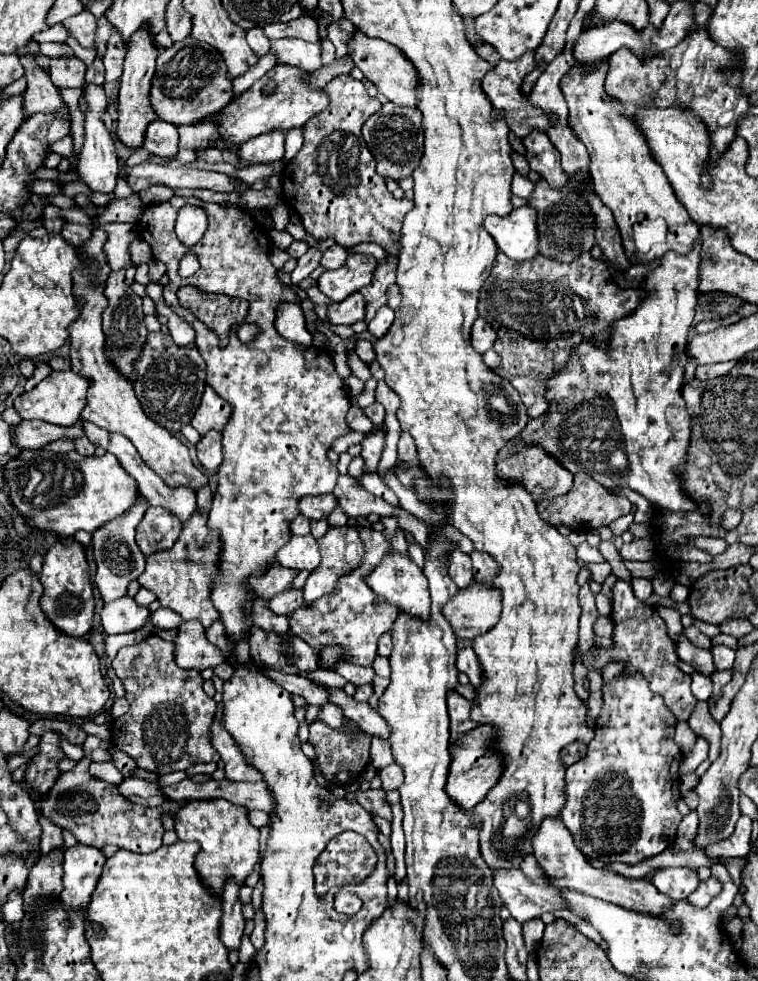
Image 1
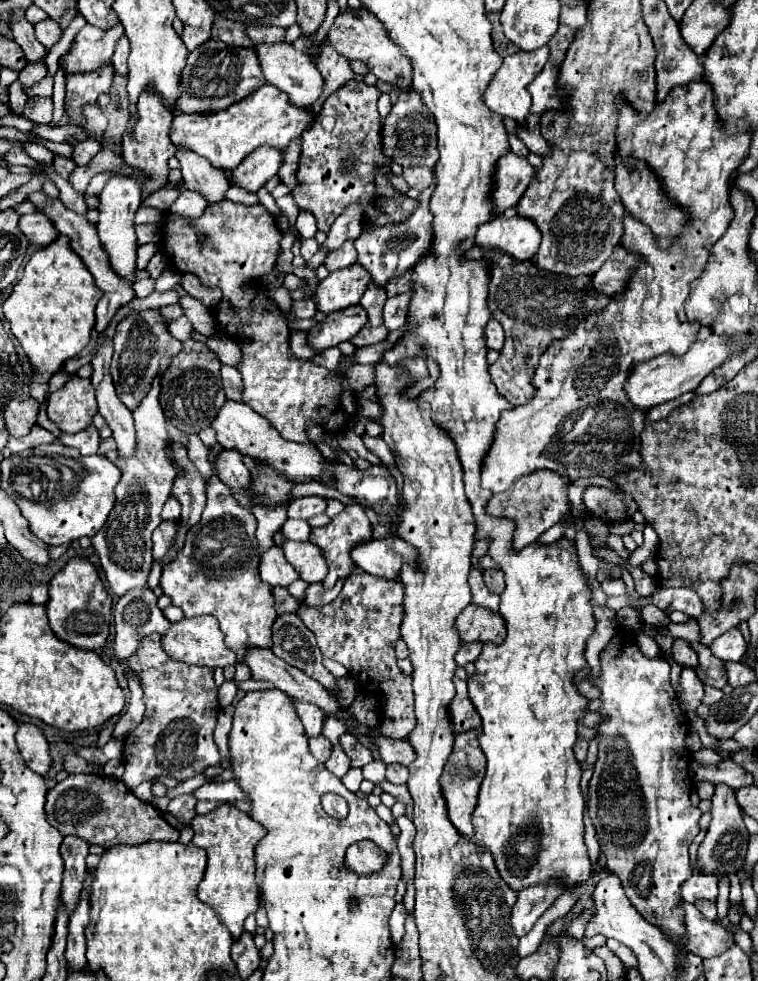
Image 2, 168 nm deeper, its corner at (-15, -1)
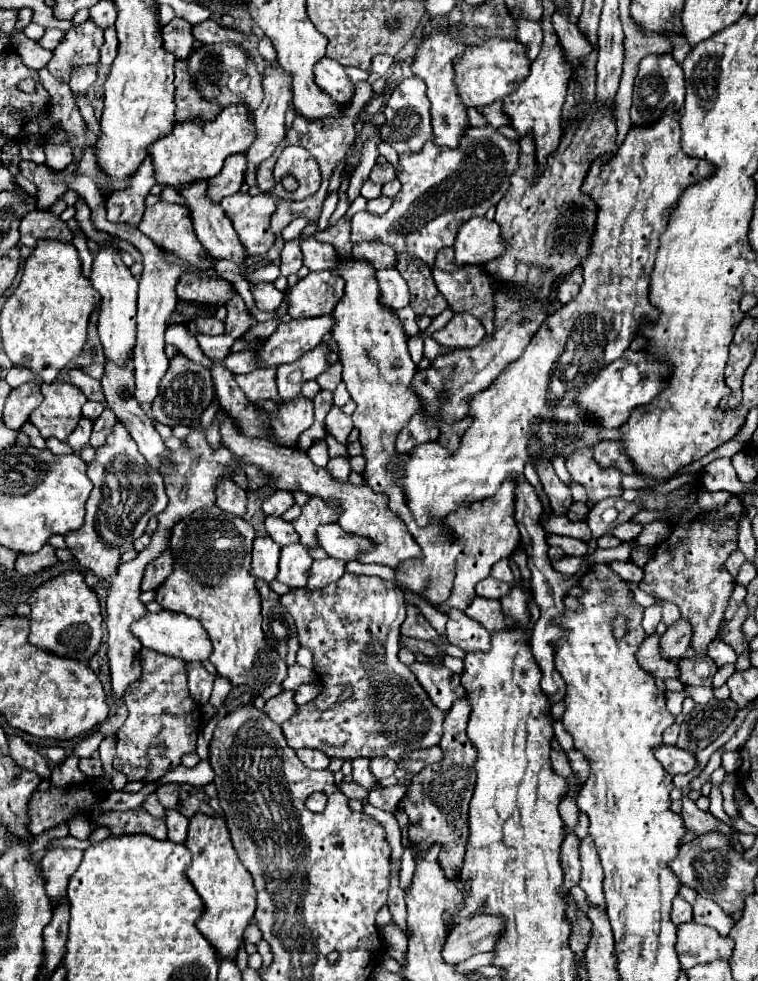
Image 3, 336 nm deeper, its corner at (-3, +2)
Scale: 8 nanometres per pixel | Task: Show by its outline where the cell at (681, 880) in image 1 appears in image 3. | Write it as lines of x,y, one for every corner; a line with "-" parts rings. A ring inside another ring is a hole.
688,885
680,887
680,897
686,899
692,907
694,907
694,921
700,925
708,925
712,929
716,929
722,935
728,935
728,931
732,929
732,919
728,913
724,913
714,901
704,899
698,891
694,891

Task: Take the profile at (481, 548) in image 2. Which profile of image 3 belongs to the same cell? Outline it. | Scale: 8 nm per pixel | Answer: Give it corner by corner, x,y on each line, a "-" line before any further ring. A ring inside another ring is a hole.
508,479
492,497
488,497
480,503
468,505
468,507
458,507
454,513
450,513
446,517
448,525
454,529
456,537
462,543
462,553
456,561
456,581
452,587
452,597
446,601
446,605
440,605
440,611
448,613
452,607
464,611
468,607
468,603
472,601
472,597
476,595
474,585
490,575
490,567
496,561
506,559
520,545
520,531
518,531
518,523
514,517
516,487
518,487
518,483

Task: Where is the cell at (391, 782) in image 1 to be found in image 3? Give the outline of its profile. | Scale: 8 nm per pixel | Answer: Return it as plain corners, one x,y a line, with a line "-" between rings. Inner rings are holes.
376,757
370,761
370,769
376,779
386,779
386,777
394,775
396,767
398,767
396,761
388,761
388,757

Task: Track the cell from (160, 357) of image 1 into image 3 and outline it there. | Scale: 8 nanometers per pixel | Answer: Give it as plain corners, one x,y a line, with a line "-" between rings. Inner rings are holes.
178,353
170,359
170,367
160,381
158,397
152,403
152,415
156,421
168,427
178,427
178,425
196,427
202,413
212,405
212,401
214,401
214,385
208,369

